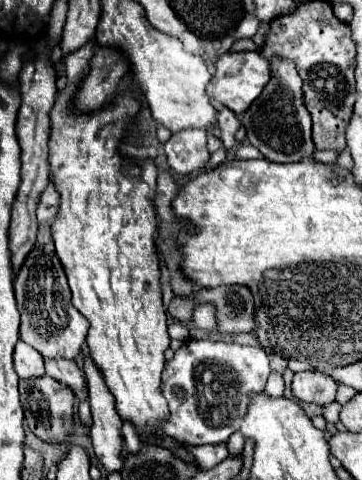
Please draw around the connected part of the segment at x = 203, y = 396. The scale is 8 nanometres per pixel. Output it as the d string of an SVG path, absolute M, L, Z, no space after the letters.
M189 339L185 341L173 355L171 361L165 363L161 393L169 403L169 415L161 421L161 429L185 443L185 445L217 445L227 443L229 435L239 429L241 419L247 413L249 393L257 393L265 389L265 381L269 375L269 359L261 347L243 347L237 343L223 343L211 339Z

